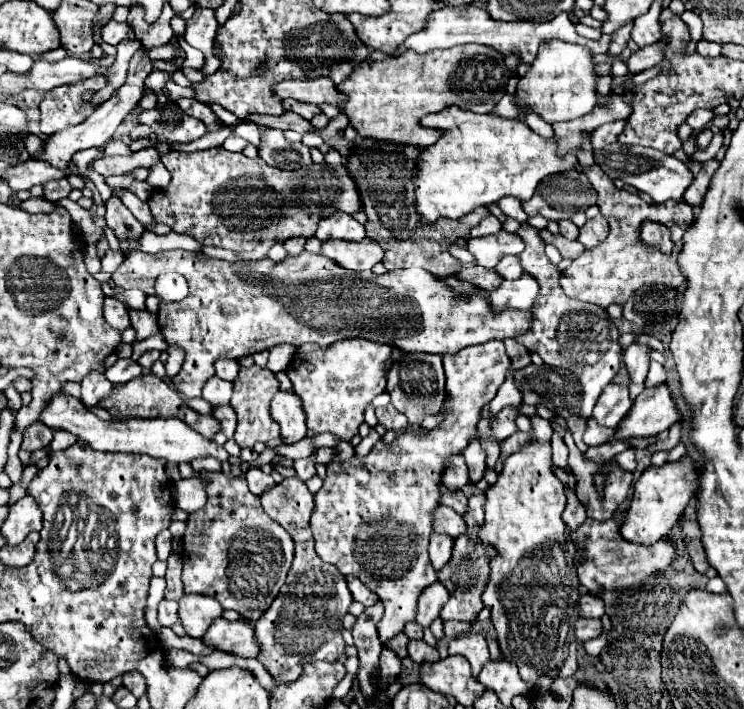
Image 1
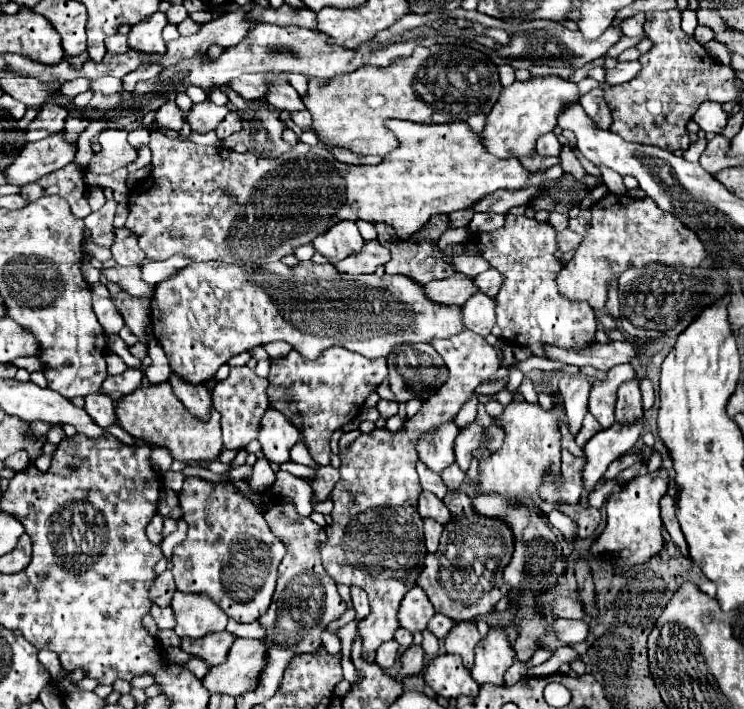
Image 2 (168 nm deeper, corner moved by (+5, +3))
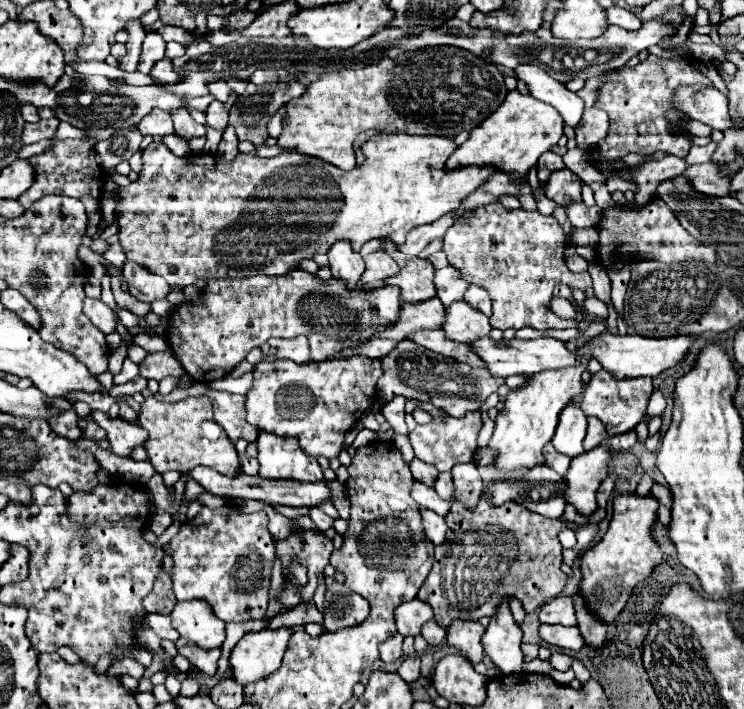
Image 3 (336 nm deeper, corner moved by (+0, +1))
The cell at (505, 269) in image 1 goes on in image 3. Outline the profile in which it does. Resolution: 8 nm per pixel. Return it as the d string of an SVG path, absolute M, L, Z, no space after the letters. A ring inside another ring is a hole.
M467 288L465 298L463 298L471 308L481 310L485 316L491 316L491 300L487 296L487 292L483 292L483 288Z

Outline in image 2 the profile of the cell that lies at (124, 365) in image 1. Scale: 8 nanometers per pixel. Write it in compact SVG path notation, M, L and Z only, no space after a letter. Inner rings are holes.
M126 368L122 374L118 376L108 376L104 382L102 382L102 390L104 392L118 392L118 394L130 394L134 392L140 382L142 382L142 372L140 370L134 370L134 368Z

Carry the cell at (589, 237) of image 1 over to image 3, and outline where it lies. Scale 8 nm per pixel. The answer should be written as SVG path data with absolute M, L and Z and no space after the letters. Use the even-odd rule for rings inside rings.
M571 202L565 206L565 212L575 228L591 228L601 220L603 210L599 206L587 206L585 202Z

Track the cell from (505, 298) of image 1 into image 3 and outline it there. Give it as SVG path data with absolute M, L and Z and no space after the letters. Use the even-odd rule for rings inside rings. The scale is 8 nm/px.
M467 302L451 304L447 306L445 320L441 324L441 330L445 332L447 340L453 342L471 342L477 336L489 334L489 318L481 312L475 312Z

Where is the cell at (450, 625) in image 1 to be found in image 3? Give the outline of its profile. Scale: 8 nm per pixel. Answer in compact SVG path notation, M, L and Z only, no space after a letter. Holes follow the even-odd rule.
M429 620L421 628L421 636L427 640L429 646L439 646L445 640L445 628L439 628L439 624L435 624L433 620Z

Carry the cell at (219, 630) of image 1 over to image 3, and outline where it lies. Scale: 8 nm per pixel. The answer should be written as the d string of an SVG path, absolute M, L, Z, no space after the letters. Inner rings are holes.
M179 638L175 642L175 646L177 646L177 652L191 662L191 666L199 668L205 674L215 674L217 672L217 660L221 656L219 648L217 650L203 650L203 648L199 648L197 644L193 644L185 638Z

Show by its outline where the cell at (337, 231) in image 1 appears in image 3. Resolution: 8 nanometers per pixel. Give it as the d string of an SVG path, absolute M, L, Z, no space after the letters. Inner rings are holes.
M347 242L333 244L331 250L327 252L327 256L329 256L329 268L331 268L333 278L343 280L347 290L355 290L357 282L365 270L363 258L357 252L353 252L351 244L347 244Z

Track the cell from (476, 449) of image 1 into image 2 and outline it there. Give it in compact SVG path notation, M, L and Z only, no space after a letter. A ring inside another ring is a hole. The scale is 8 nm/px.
M456 462L452 466L448 466L440 476L442 476L442 480L446 482L446 486L450 490L458 490L462 486L462 482L466 480L466 472L460 470L460 466Z

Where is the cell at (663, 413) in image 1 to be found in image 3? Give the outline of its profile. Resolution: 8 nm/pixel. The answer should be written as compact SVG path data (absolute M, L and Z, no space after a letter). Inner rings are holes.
M607 446L595 448L593 452L585 452L583 456L571 460L571 468L563 478L563 482L567 484L563 498L579 514L591 516L597 510L595 492L601 480L607 476L609 460L611 452L607 450Z

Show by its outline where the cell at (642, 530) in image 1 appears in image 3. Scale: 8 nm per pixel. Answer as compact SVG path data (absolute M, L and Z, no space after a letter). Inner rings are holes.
M625 494L625 496L615 496L613 498L613 518L609 522L609 528L605 532L605 536L601 538L601 542L597 542L593 548L589 548L587 552L581 554L581 588L579 588L579 596L583 596L587 608L591 612L595 612L595 616L599 616L599 620L603 624L611 624L617 620L619 612L625 608L627 600L633 594L633 588L645 580L653 568L663 560L663 552L661 546L651 538L651 526L655 522L657 516L657 500L653 496L637 496L637 494Z

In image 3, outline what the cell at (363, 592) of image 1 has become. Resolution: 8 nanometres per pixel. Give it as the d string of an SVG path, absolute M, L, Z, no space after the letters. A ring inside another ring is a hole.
M333 582L325 592L327 608L323 608L323 628L339 630L361 624L369 616L369 604L363 596L351 592L345 584Z

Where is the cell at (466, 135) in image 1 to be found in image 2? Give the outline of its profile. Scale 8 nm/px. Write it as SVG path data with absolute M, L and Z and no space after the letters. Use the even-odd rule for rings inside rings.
M388 119L385 126L390 128L396 138L400 140L398 150L390 152L378 166L352 166L352 164L344 164L334 160L334 156L326 150L326 148L310 148L308 150L308 160L306 158L258 158L250 152L246 154L238 154L230 148L224 146L198 146L194 142L180 142L180 140L172 140L168 138L164 132L154 132L150 130L150 150L152 150L152 172L148 176L148 182L138 182L138 186L134 186L130 190L128 196L128 208L130 208L130 216L126 220L126 226L138 234L140 238L140 246L146 252L148 258L154 260L166 260L178 252L190 256L196 262L204 262L204 260L220 260L226 264L242 264L242 262L250 262L250 264L266 264L270 260L280 260L286 254L292 254L292 250L304 242L312 242L318 234L326 232L330 226L334 226L338 220L366 220L366 222L386 222L390 226L396 228L398 238L408 240L414 232L420 230L420 226L424 226L428 222L430 216L434 214L450 214L456 210L464 210L468 206L472 206L474 202L478 202L480 198L496 192L496 190L522 190L528 186L528 178L530 172L522 168L518 158L496 158L494 154L490 154L484 146L484 140L478 132L474 132L468 122L448 122L448 124L416 124L416 122Z

